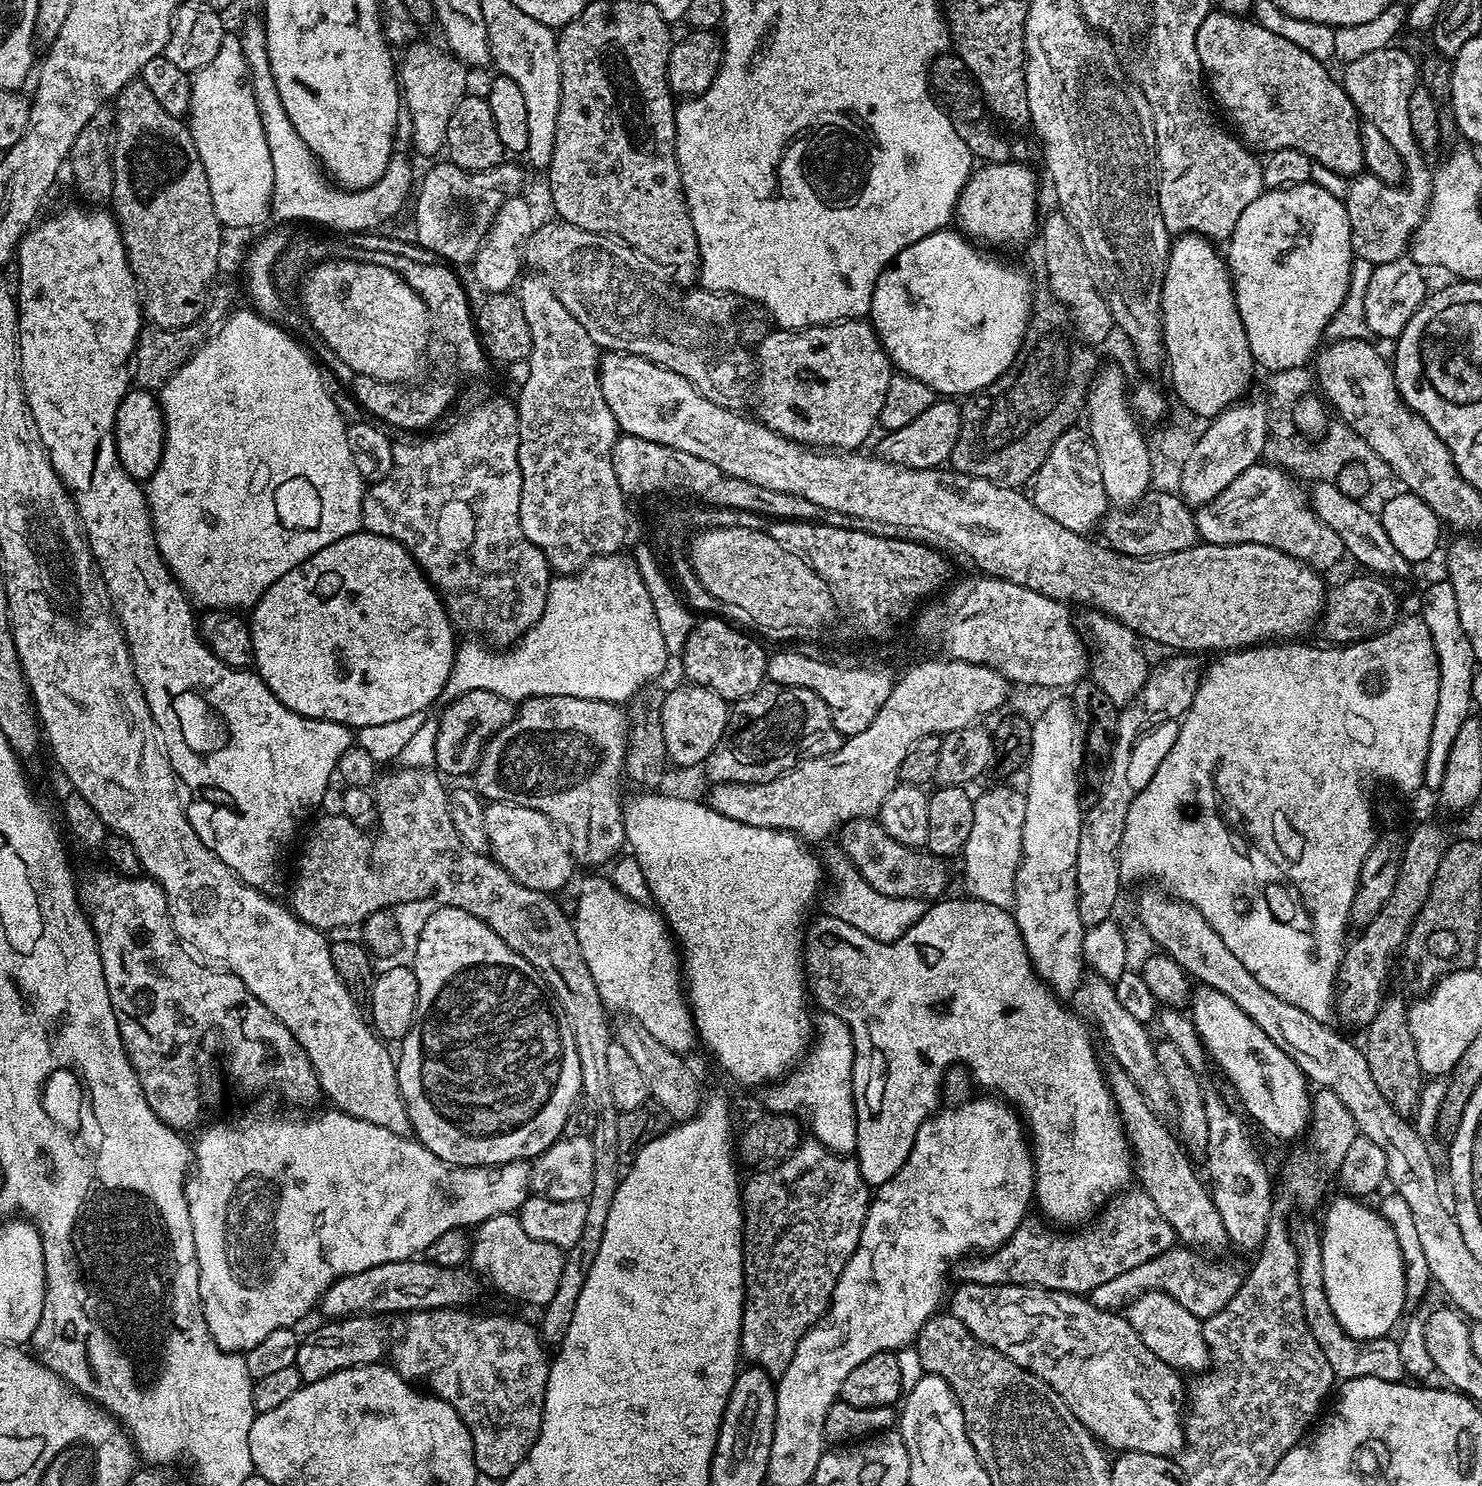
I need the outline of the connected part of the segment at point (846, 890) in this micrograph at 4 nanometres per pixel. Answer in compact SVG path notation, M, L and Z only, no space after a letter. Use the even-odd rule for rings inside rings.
M843 854L832 856L826 860L826 872L832 875L832 888L836 893L832 896L831 911L840 916L850 926L862 930L862 934L870 934L878 942L894 942L910 930L922 918L926 907L925 901L914 898L890 898L880 894L866 882L860 871L852 865L851 860Z

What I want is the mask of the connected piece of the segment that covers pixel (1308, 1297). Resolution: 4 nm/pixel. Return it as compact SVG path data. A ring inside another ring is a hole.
M1315 1227L1295 1229L1292 1232L1292 1243L1299 1258L1299 1289L1302 1292L1302 1308L1306 1324L1310 1326L1315 1342L1321 1347L1333 1377L1341 1381L1360 1377L1378 1377L1383 1381L1399 1383L1406 1373L1398 1342L1390 1336L1370 1341L1356 1341L1342 1330L1341 1324L1334 1317L1334 1310L1331 1309L1330 1300L1326 1295L1319 1231Z

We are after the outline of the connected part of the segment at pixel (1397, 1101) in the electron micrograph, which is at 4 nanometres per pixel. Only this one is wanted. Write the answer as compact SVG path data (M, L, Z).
M1385 995L1384 1001L1380 1004L1378 1014L1374 1014L1372 1021L1368 1023L1366 1029L1364 1044L1362 1043L1362 1051L1366 1058L1366 1066L1370 1066L1370 1075L1374 1077L1374 1082L1378 1086L1378 1090L1382 1093L1382 1098L1386 1098L1386 1102L1390 1102L1390 1106L1394 1106L1394 1110L1400 1116L1405 1118L1413 1115L1414 1109L1421 1102L1422 1091L1422 1073L1420 1063L1418 1062L1418 1050L1414 1050L1414 1038L1410 1034L1410 1026L1408 1025L1408 1007L1406 1000L1400 996Z

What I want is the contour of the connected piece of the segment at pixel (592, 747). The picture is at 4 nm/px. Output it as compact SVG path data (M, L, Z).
M531 696L529 700L519 701L515 709L513 718L509 724L502 726L488 739L488 744L484 748L480 760L476 764L474 773L475 791L479 793L485 801L499 802L502 804L517 804L538 810L546 814L553 824L562 829L566 837L566 843L572 850L573 861L577 865L585 864L588 870L596 870L599 864L604 864L607 860L612 860L620 852L620 847L625 847L624 838L624 814L622 811L622 799L620 800L620 776L625 775L624 756L628 753L628 713L621 705L607 704L601 700L591 700L590 698L570 698L569 696Z

